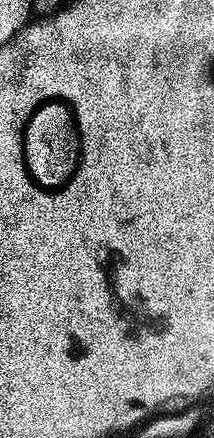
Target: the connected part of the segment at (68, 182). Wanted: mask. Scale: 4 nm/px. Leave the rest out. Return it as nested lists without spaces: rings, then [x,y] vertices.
[[[67,96],[54,97],[44,101],[43,105],[31,112],[29,123],[25,126],[25,157],[24,165],[28,166],[28,177],[40,185],[40,189],[48,193],[66,191],[78,179],[84,165],[84,129],[79,116],[76,101]]]

